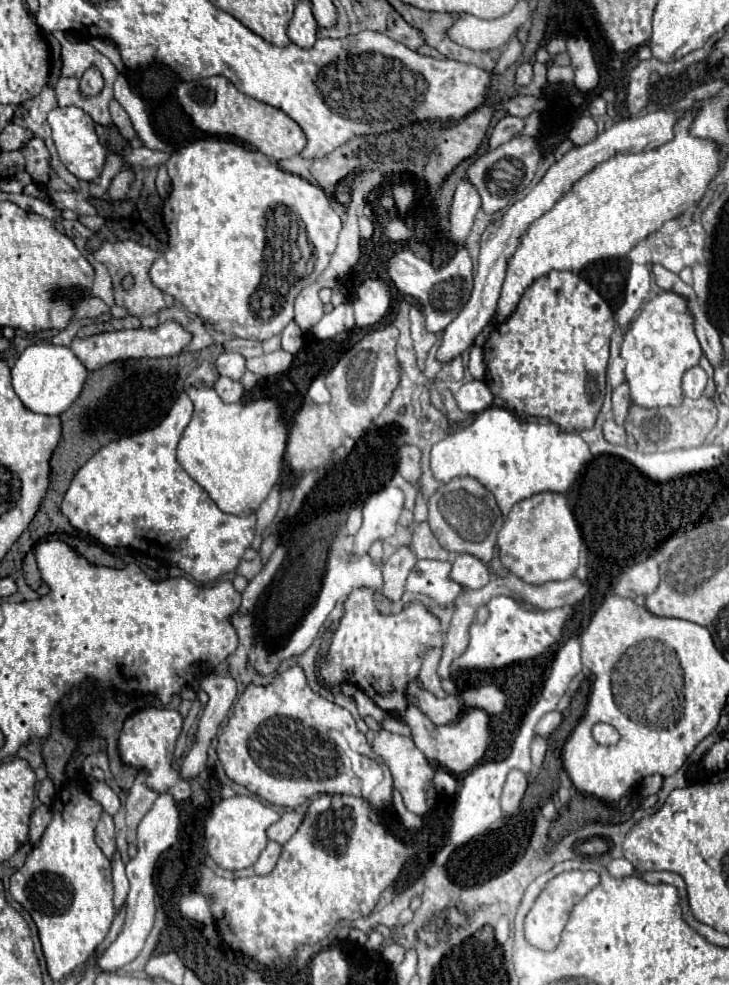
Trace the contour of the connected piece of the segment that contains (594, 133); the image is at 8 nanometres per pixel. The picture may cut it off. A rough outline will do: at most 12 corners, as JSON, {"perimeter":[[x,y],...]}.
{"perimeter":[[580,117],[568,133],[574,145],[598,137],[592,117]]}

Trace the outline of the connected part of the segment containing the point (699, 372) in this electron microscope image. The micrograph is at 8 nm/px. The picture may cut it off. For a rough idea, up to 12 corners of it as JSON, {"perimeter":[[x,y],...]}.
{"perimeter":[[700,365],[682,377],[682,391],[690,399],[704,393],[706,373]]}

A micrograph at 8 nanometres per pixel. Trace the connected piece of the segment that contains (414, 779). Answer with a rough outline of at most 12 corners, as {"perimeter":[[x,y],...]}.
{"perimeter":[[380,731],[372,741],[408,811],[428,811],[432,765],[412,739]]}

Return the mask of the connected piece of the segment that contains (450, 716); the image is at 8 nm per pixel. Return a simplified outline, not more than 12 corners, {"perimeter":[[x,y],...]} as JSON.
{"perimeter":[[414,681],[408,693],[418,693],[420,709],[434,725],[458,719],[454,695],[438,699],[420,691]]}

